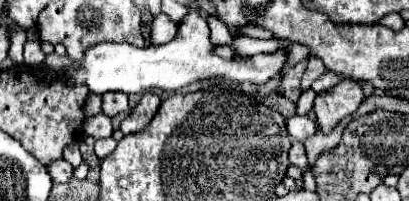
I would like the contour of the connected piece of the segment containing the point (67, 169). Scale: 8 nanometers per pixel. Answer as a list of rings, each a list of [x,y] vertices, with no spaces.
[[[63,159],[51,161],[47,165],[47,169],[49,169],[49,175],[51,175],[53,183],[67,183],[73,177],[73,167],[69,163],[65,163]]]

